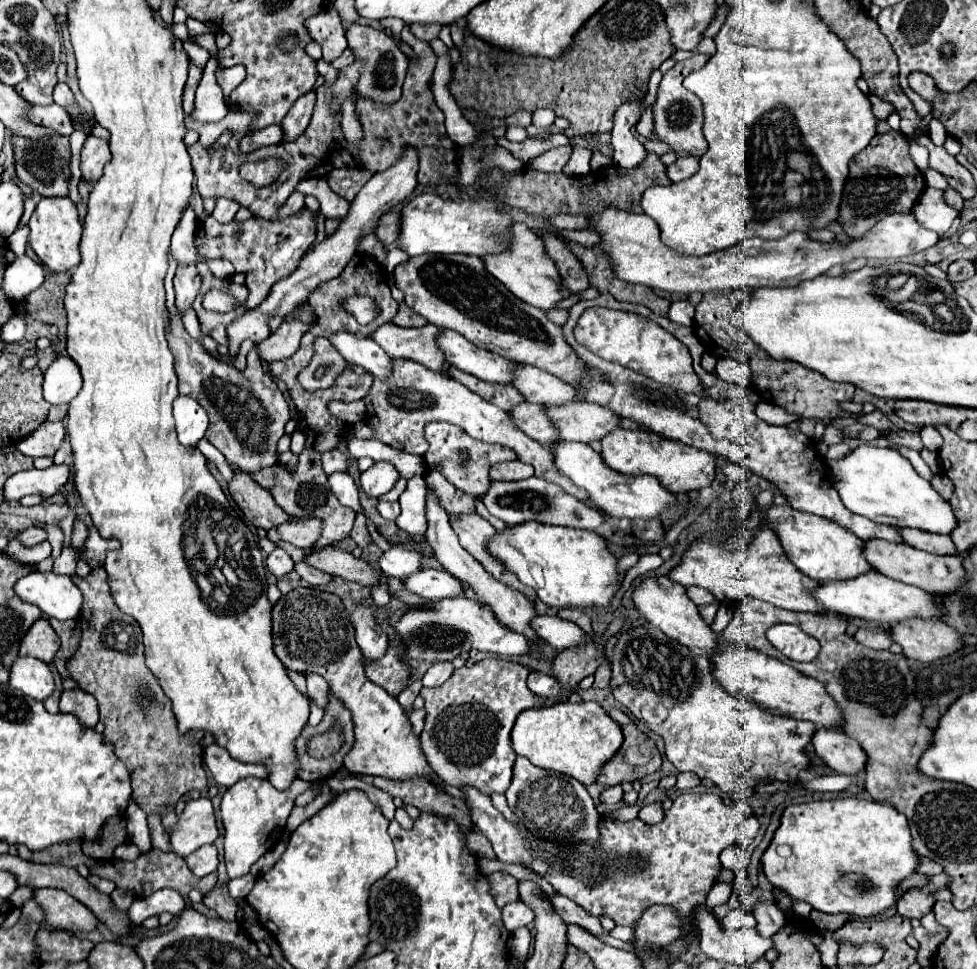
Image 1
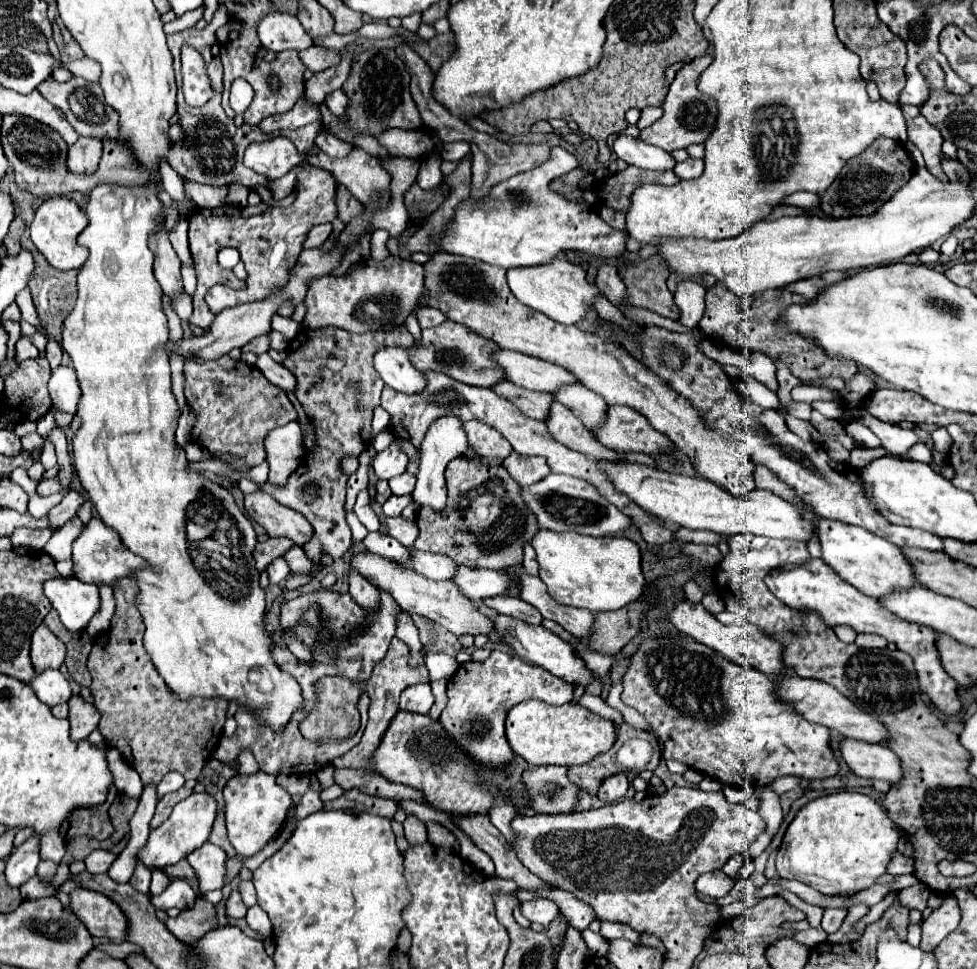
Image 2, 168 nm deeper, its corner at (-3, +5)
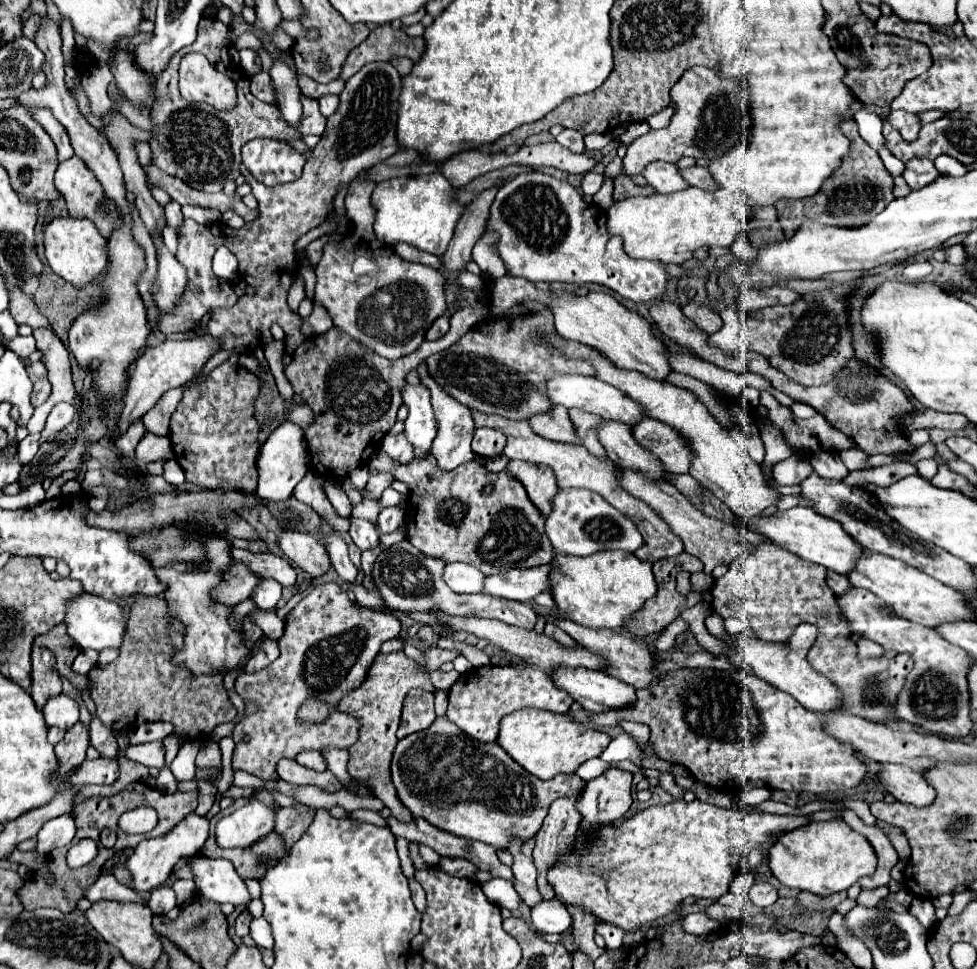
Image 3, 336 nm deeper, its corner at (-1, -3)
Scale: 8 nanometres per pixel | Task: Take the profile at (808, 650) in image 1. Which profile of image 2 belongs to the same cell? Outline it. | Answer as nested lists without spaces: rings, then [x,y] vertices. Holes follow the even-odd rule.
[[[809,559],[801,563],[801,567],[787,563],[785,567],[771,569],[771,573],[765,577],[765,585],[787,607],[795,611],[803,611],[803,613],[817,613],[825,621],[827,627],[849,625],[857,633],[877,633],[877,635],[883,635],[887,641],[897,643],[901,651],[913,657],[921,691],[929,695],[933,705],[945,717],[955,717],[959,713],[961,703],[957,699],[957,683],[939,665],[939,657],[935,653],[935,631],[923,625],[899,619],[891,613],[885,613],[883,607],[875,599],[859,593],[853,585],[843,583],[843,579],[837,573],[833,573],[833,569],[829,569],[821,559]]]

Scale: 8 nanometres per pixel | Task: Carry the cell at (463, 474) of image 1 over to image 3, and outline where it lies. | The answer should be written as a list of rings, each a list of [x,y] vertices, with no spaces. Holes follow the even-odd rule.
[[[481,427],[475,431],[473,437],[473,451],[475,455],[489,459],[495,457],[497,453],[501,453],[505,447],[505,435],[497,429],[489,429],[489,427]]]

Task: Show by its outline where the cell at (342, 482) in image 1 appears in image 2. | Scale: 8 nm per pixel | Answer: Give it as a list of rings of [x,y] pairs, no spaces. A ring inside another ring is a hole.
[[[363,489],[357,495],[357,503],[355,503],[355,515],[359,517],[359,521],[367,527],[367,531],[377,531],[379,529],[379,517],[375,515],[375,511],[369,505],[369,491]]]

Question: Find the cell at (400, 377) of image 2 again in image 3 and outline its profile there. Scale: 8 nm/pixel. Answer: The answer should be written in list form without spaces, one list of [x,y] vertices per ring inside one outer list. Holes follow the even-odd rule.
[[[405,383],[403,387],[403,403],[409,407],[409,417],[405,419],[405,437],[413,443],[415,447],[415,455],[417,457],[423,457],[427,453],[427,449],[431,447],[435,435],[437,435],[437,419],[433,415],[433,409],[431,409],[431,401],[429,401],[429,391],[419,383],[417,387],[409,387]]]

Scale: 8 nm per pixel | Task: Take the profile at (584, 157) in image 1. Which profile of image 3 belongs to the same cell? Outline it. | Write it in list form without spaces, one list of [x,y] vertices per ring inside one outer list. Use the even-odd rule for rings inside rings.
[[[537,171],[537,173],[521,173],[509,179],[501,187],[501,191],[497,193],[491,205],[489,227],[501,235],[497,249],[501,253],[501,259],[509,275],[525,277],[529,281],[547,281],[547,283],[553,283],[553,281],[573,283],[573,285],[597,283],[635,303],[651,303],[651,301],[661,299],[671,277],[665,271],[665,265],[655,263],[655,261],[631,259],[623,251],[621,237],[613,237],[607,233],[605,221],[607,221],[605,211],[601,211],[595,205],[585,203],[579,191],[571,183],[559,181],[551,175]]]

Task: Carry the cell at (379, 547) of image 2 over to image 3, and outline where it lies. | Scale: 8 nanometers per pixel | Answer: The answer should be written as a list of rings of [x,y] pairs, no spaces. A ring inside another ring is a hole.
[[[403,539],[401,543],[395,545],[395,549],[405,549],[407,553],[415,555],[417,561],[429,571],[429,579],[433,581],[433,587],[431,587],[431,593],[421,593],[417,597],[405,597],[399,589],[389,589],[389,549],[381,551],[377,561],[375,561],[375,587],[379,589],[381,593],[381,599],[383,599],[383,605],[391,611],[405,611],[405,613],[429,613],[431,609],[433,611],[441,611],[443,615],[451,615],[451,617],[485,617],[485,619],[497,619],[497,621],[503,621],[507,625],[515,625],[515,627],[521,627],[521,629],[533,629],[535,621],[537,621],[537,615],[535,611],[525,605],[525,603],[519,603],[519,601],[509,601],[509,599],[503,599],[503,597],[491,597],[491,595],[459,595],[455,591],[449,589],[449,585],[443,581],[443,569],[445,569],[445,561],[441,559],[435,559],[435,557],[429,557],[425,553],[421,553],[419,549],[415,549],[407,539]]]

